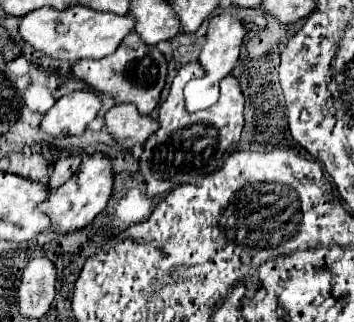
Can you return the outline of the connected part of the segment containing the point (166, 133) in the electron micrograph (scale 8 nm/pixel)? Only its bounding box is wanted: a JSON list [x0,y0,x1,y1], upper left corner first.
[140,62,244,196]

